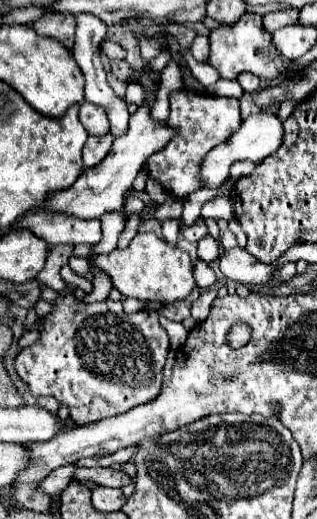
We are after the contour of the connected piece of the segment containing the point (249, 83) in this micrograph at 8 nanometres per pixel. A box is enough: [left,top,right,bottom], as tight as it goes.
[237,73,259,93]

